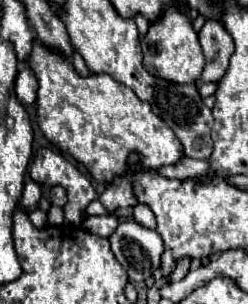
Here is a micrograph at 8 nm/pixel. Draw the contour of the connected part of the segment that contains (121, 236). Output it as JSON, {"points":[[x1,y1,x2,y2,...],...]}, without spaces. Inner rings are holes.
{"points":[[122,219,118,229,110,235,110,243,132,283,152,277,160,267,160,255,164,249,162,239,156,231,146,229,136,221]]}

